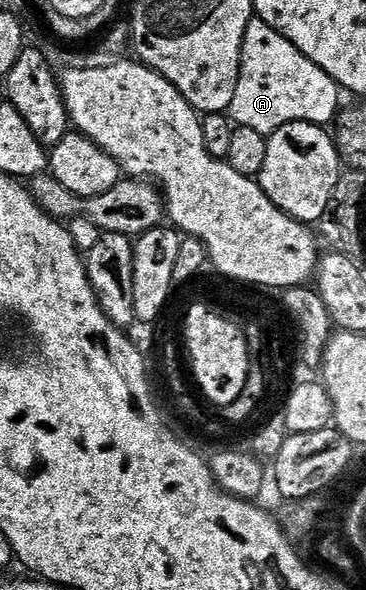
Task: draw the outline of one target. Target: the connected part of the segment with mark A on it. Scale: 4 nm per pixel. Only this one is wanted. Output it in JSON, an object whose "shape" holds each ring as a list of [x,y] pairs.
{"shape":[[[255,17],[249,22],[243,37],[239,85],[235,85],[235,97],[231,97],[227,112],[236,126],[256,129],[268,137],[275,129],[295,121],[329,125],[339,114],[341,95],[342,88],[336,81],[319,69],[315,61],[299,53],[287,37],[271,29],[262,19]]]}

